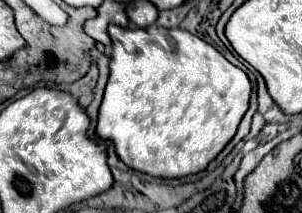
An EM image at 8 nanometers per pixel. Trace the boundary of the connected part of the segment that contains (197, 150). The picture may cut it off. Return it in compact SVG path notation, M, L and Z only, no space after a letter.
M111 26L107 28L111 42L113 42L113 52L111 52L111 76L105 88L105 98L103 104L99 108L99 122L97 122L97 134L103 140L111 140L115 144L117 156L133 170L145 172L149 176L155 178L181 178L181 176L189 176L195 172L201 172L207 168L207 164L227 146L227 142L235 136L237 126L243 118L243 114L249 108L249 94L251 94L251 82L247 78L247 74L243 70L239 70L237 66L233 66L231 62L227 62L213 46L205 44L205 42L197 42L193 40L193 36L187 36L187 40L183 40L183 44L175 42L175 44L159 44L155 38L151 38L149 30L129 30L129 28L121 28L121 26Z

